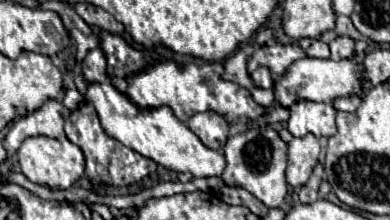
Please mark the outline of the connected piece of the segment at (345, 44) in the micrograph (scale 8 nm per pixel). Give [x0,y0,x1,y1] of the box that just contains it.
[329,37,355,59]

